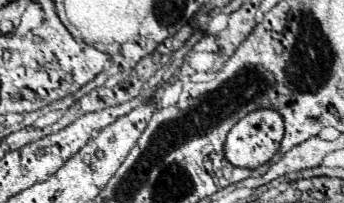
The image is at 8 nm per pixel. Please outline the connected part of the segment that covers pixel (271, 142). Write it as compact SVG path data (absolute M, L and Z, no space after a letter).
M262 108L246 114L228 134L224 154L226 160L234 166L242 168L258 168L260 164L266 164L280 148L280 142L284 138L284 120L274 108Z

